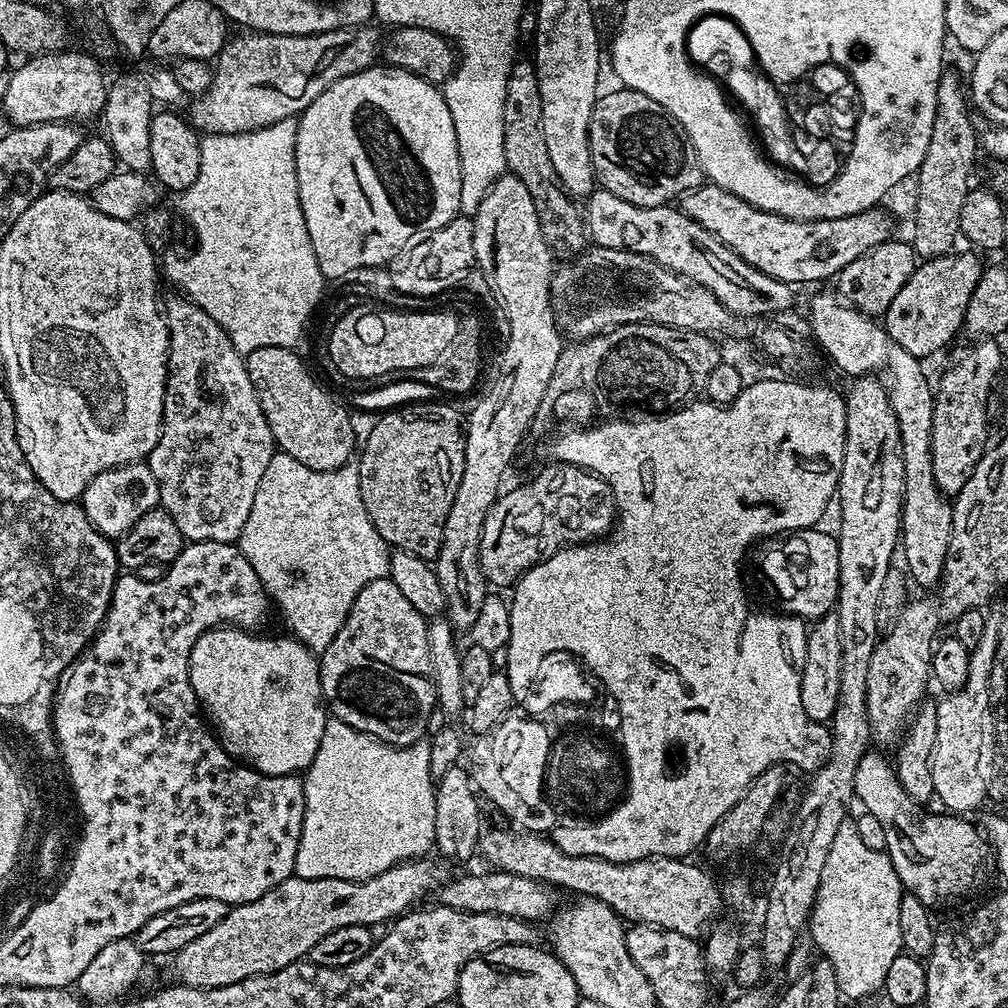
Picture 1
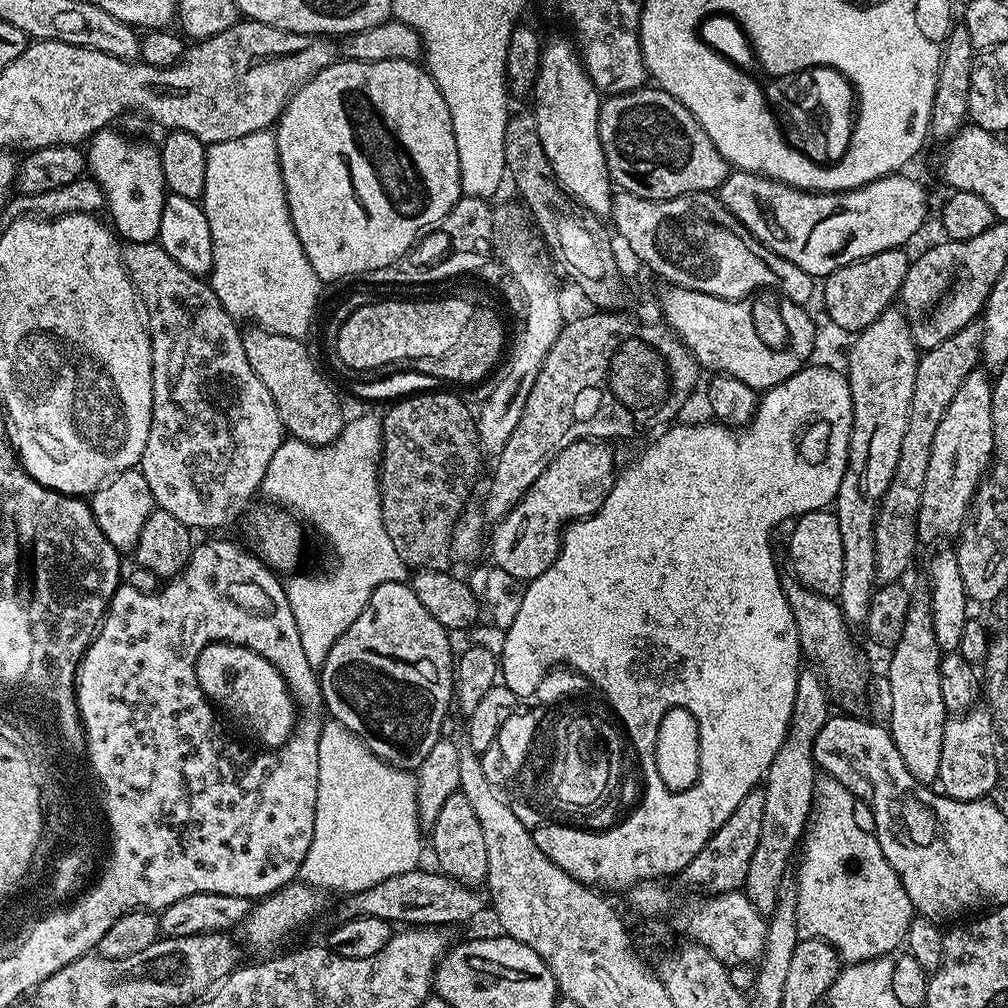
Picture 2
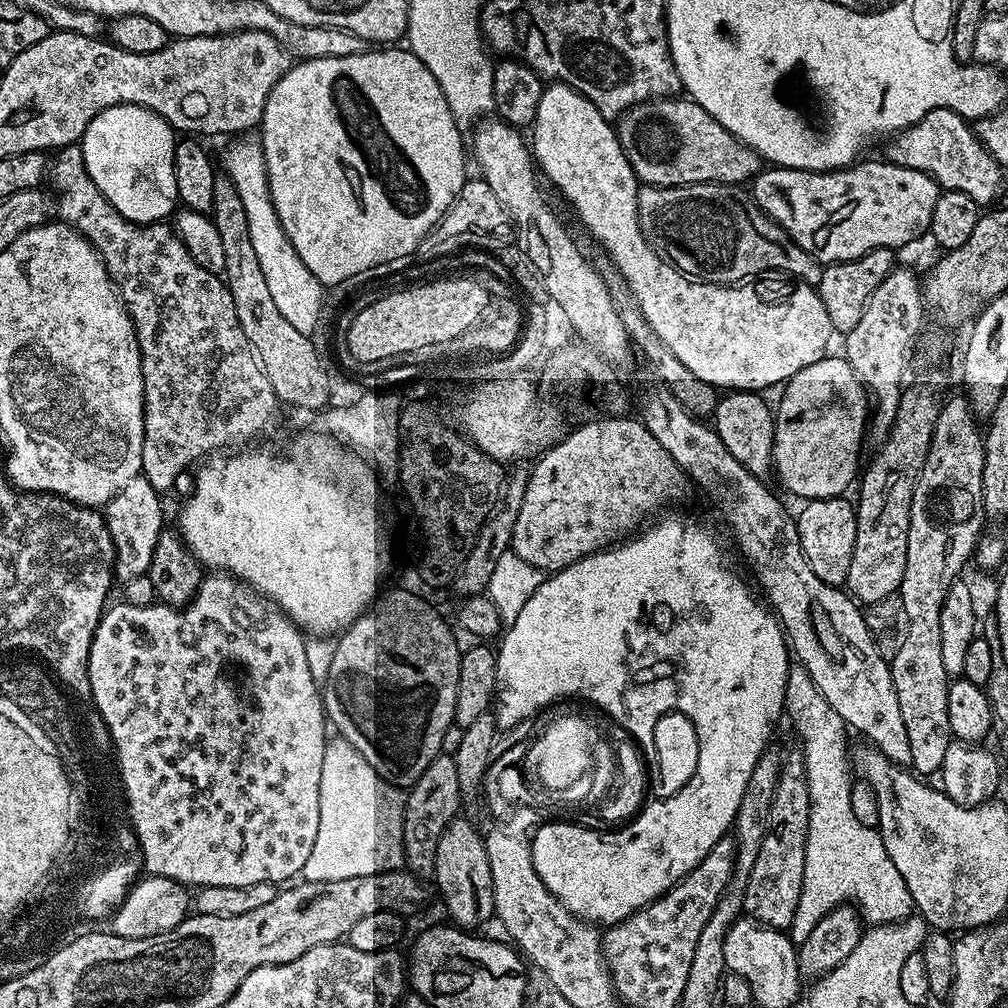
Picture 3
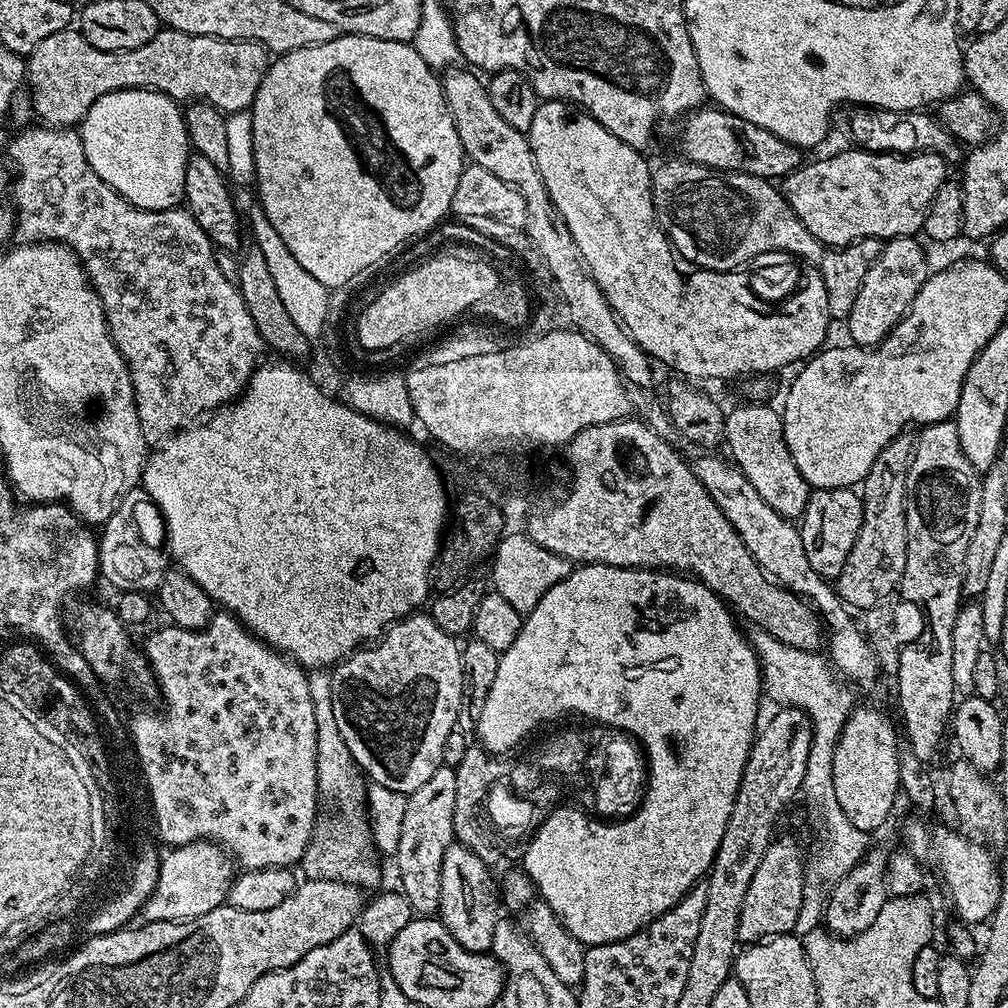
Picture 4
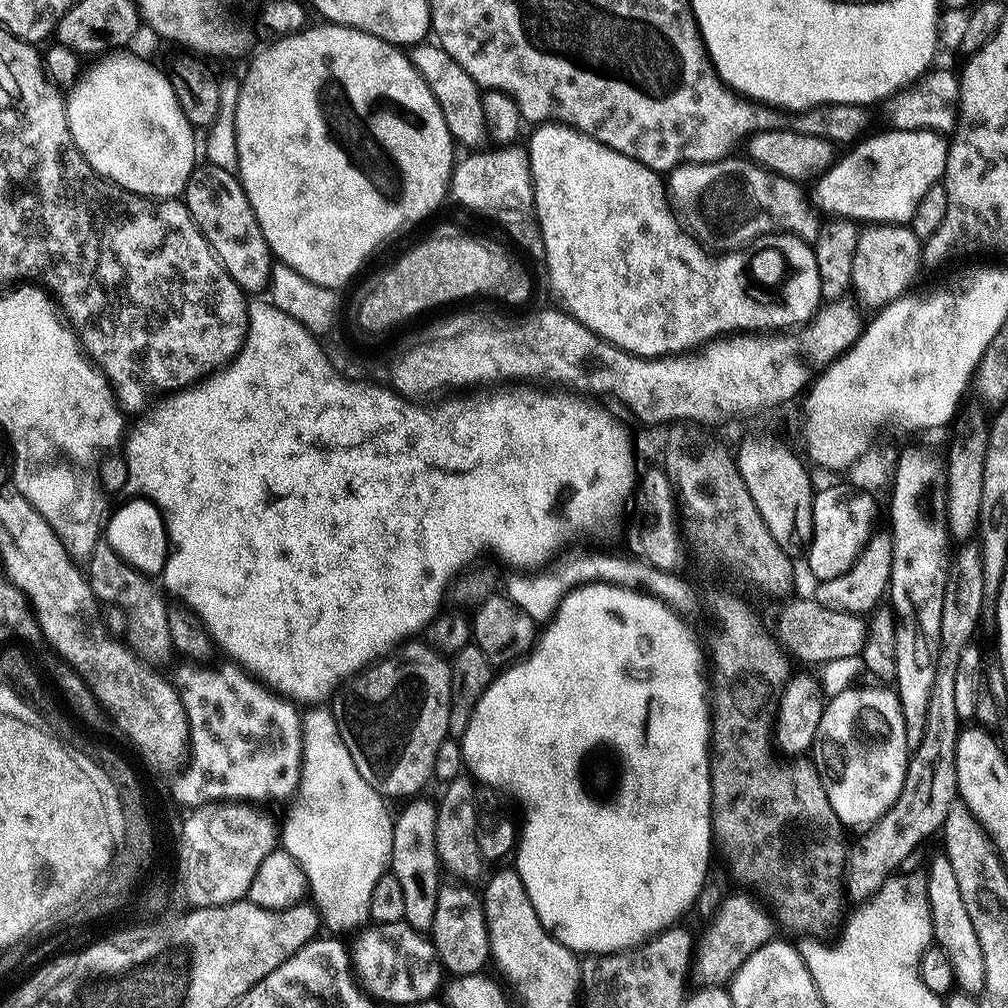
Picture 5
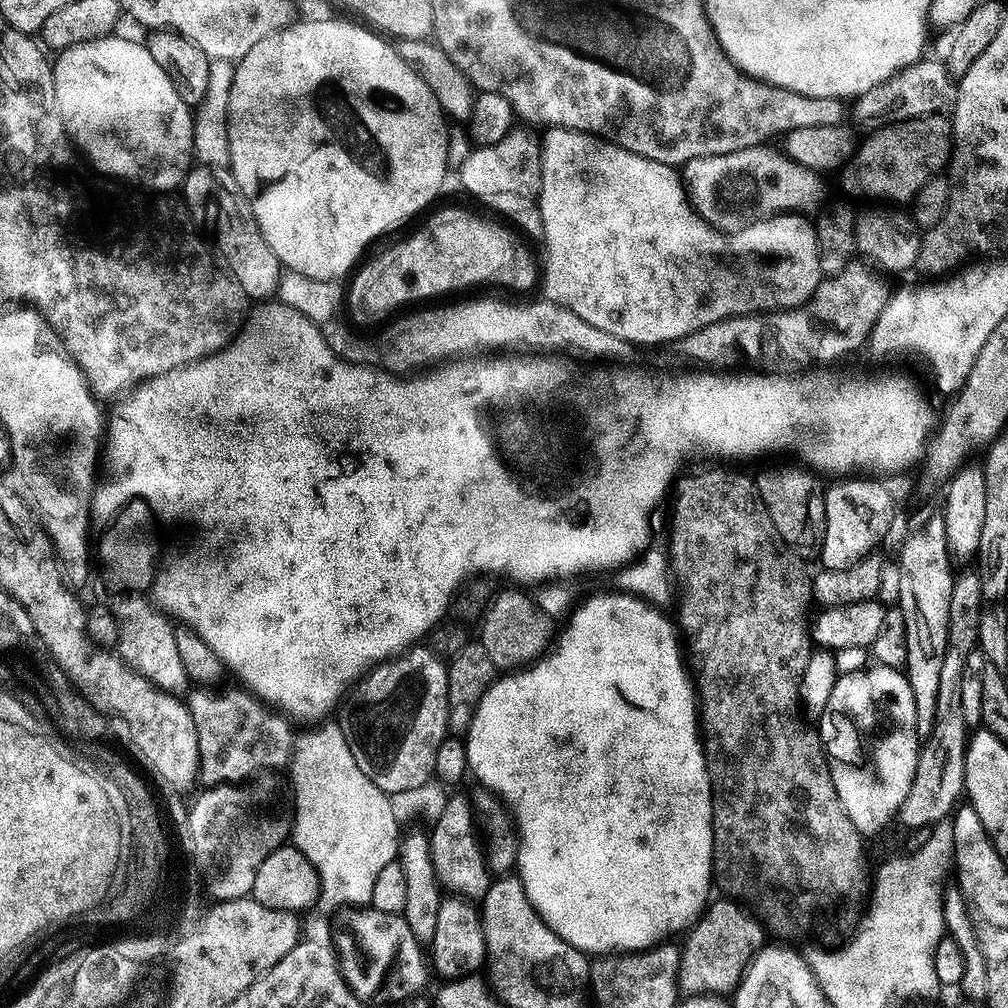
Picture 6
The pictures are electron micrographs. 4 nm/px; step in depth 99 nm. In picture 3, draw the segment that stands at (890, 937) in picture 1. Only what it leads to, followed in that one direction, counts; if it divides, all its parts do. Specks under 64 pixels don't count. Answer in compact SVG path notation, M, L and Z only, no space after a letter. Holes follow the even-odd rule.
M801 666L789 667L784 707L804 743L806 786L810 786L810 826L806 838L806 866L802 870L802 894L798 894L794 922L786 930L792 943L798 946L810 938L810 930L814 930L830 910L849 902L872 926L907 920L914 912L910 890L906 890L902 874L898 874L894 862L890 862L879 831L862 826L850 802L854 773L850 763L849 727Z

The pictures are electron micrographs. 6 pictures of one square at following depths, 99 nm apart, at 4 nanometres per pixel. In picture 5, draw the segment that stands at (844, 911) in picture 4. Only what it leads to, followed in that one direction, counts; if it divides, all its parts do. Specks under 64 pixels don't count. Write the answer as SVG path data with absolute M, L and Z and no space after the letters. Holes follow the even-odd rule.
M909 755L906 778L902 782L902 794L882 814L882 818L871 828L861 831L860 836L848 850L848 863L844 866L844 891L849 901L865 902L887 882L889 876L897 871L899 864L908 860L908 855L919 846L923 840L928 839L935 831L943 829L944 819L952 804L957 803L958 793L956 790L956 778L948 778L948 762L914 762L913 756Z

